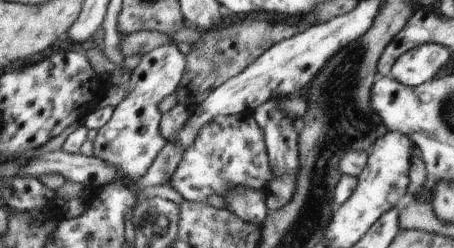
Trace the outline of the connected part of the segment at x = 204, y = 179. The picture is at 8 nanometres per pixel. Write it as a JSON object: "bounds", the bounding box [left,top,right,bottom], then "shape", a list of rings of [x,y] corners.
{"bounds":[169,110,274,202],"shape":[[[247,110],[236,115],[218,117],[204,125],[196,133],[194,143],[182,155],[169,184],[182,194],[185,200],[204,202],[210,195],[224,197],[228,189],[244,187],[264,190],[269,196],[268,185],[274,179],[263,131]]]}

